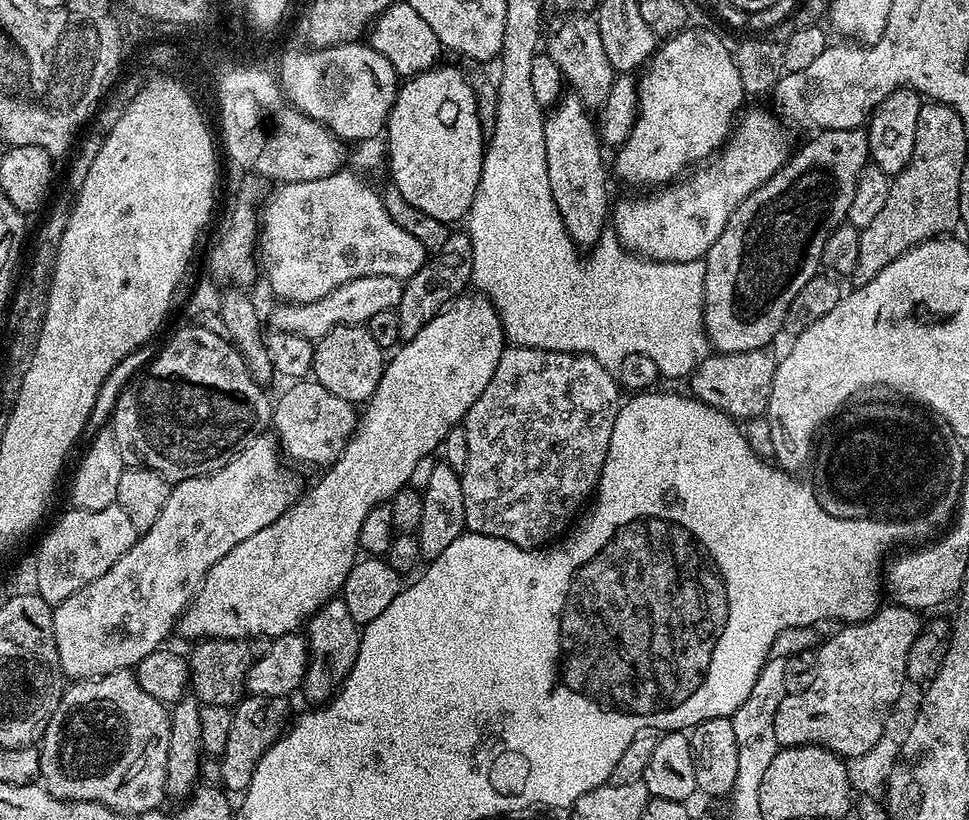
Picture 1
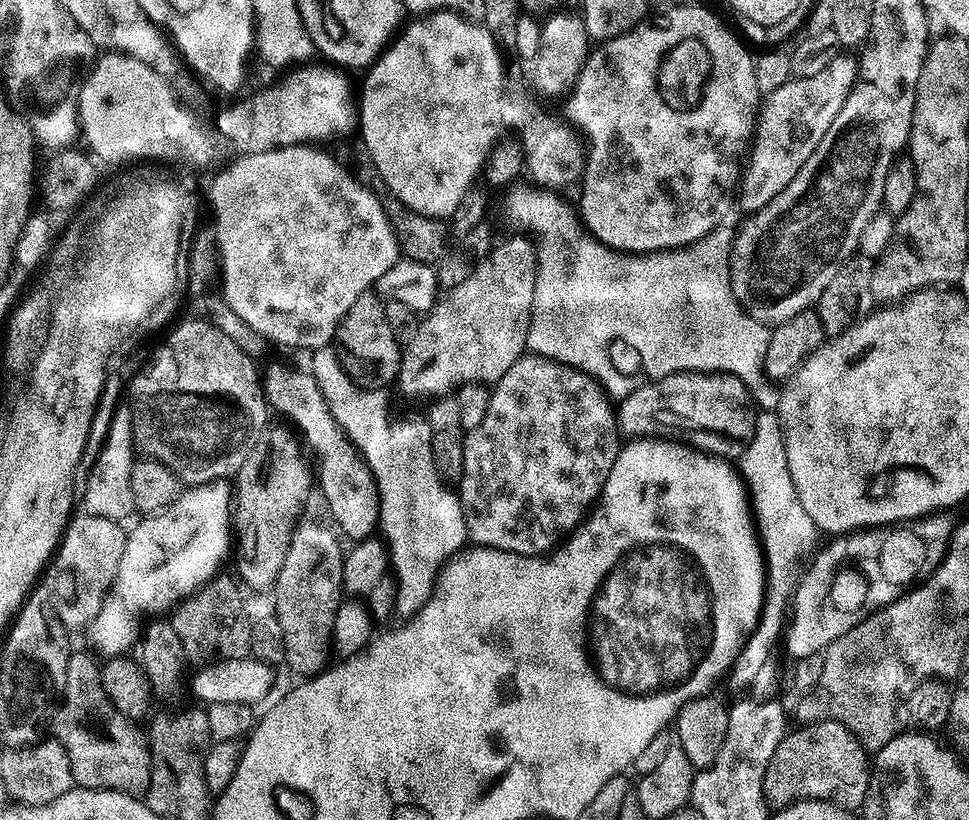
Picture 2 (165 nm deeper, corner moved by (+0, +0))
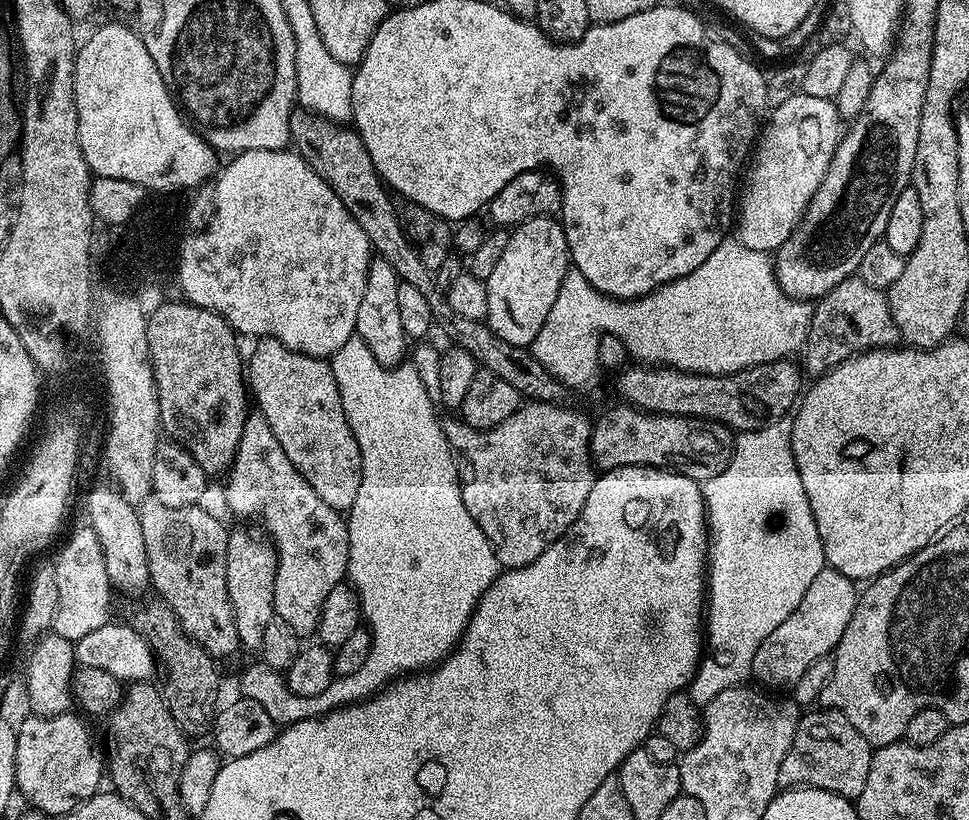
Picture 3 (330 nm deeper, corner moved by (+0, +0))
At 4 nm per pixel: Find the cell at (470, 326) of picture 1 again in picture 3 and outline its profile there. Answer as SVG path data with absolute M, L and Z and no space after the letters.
M535 216L515 225L514 231L506 242L506 250L502 250L502 258L498 258L490 278L484 281L488 307L486 323L490 330L498 338L502 338L503 342L522 348L531 346L534 338L538 338L538 330L542 330L542 322L546 322L550 310L554 310L554 302L558 298L562 278L569 270L570 257L564 225L556 216Z

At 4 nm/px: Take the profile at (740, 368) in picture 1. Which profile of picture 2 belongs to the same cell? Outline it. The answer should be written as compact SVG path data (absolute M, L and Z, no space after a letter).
M675 372L669 376L664 376L660 380L652 380L644 382L641 388L633 387L629 391L627 398L619 401L618 404L618 427L625 437L628 438L668 438L676 432L684 432L683 439L687 441L691 447L709 453L721 458L738 458L746 450L746 446L754 438L754 430L756 429L756 412L754 411L754 401L752 395L748 393L748 387L743 384L736 376L732 376L728 372Z

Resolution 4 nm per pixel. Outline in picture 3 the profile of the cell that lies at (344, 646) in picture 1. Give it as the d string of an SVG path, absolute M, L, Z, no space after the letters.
M259 410L248 413L242 442L238 442L236 457L226 473L227 480L224 500L229 510L240 520L261 520L276 549L275 619L286 622L296 636L311 637L320 624L326 594L342 583L348 571L345 517L310 490L310 482L286 458L286 450L282 450L270 430L270 422Z

